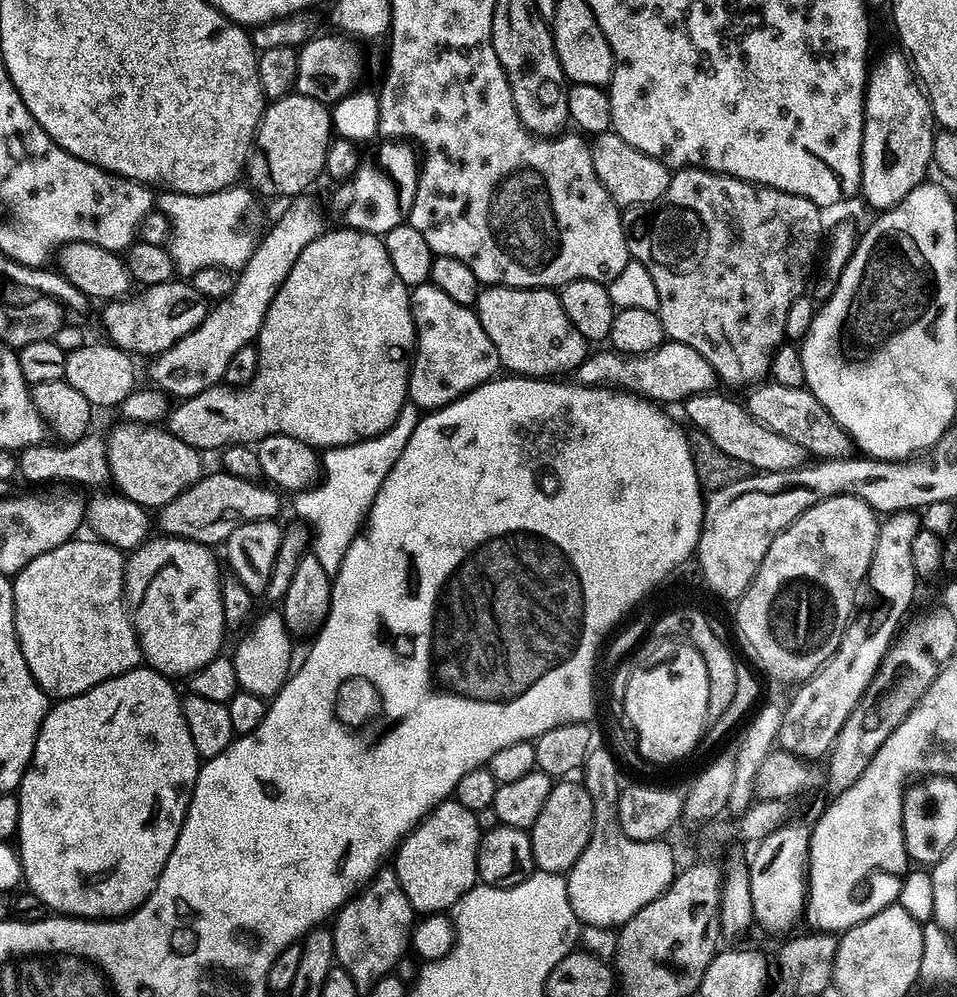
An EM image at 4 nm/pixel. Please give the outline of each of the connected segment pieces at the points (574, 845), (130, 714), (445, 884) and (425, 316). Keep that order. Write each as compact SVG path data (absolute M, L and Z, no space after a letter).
M564 778L553 783L550 794L546 798L546 806L542 806L542 814L532 824L532 853L536 868L541 872L567 874L582 854L592 830L592 795L584 788L583 783L575 779Z
M141 666L138 668L132 668L126 674L121 676L115 676L110 678L106 682L102 682L98 686L94 686L90 690L86 690L82 694L77 696L65 696L63 698L57 699L55 703L49 707L48 712L44 716L44 721L42 726L38 730L38 738L36 739L36 745L34 746L34 754L32 755L32 760L28 764L28 768L24 772L24 777L20 779L20 786L18 789L18 799L20 802L20 830L18 833L18 855L20 858L20 867L22 869L22 880L26 885L28 883L28 888L45 904L48 908L53 908L53 913L63 914L68 918L83 918L86 920L115 920L117 918L127 917L129 914L136 911L140 905L146 902L148 896L153 895L156 891L156 883L164 875L164 867L166 862L170 858L170 854L174 850L174 842L180 840L180 831L184 825L184 819L188 817L188 807L192 801L192 791L196 785L196 779L200 773L200 766L202 763L201 756L196 752L196 747L194 746L194 738L190 738L190 730L186 726L186 718L184 717L184 706L182 703L181 693L176 693L176 688L169 677L163 676L161 672L156 672L153 668L147 666Z
M454 798L431 809L420 823L400 842L394 853L394 871L400 888L420 914L444 914L462 898L462 894L477 887L476 859L482 835L477 813L462 806Z
M420 282L415 287L411 289L410 299L412 317L416 323L417 349L412 357L412 373L408 376L408 398L420 410L435 410L451 405L453 400L460 399L476 385L493 379L501 362L494 350L494 342L490 342L486 330L482 328L482 322L469 305L460 304L437 284Z

